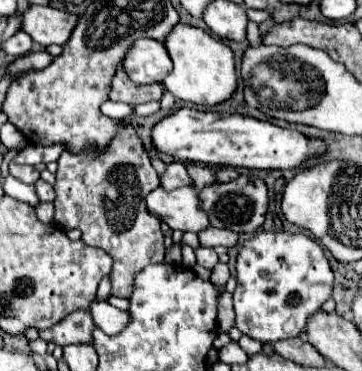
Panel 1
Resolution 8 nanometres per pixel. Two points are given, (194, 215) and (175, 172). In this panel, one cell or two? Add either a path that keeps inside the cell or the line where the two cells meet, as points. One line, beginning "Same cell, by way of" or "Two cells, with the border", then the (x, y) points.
Two cells, with the border (159, 186), (162, 186), (163, 190), (169, 192), (173, 191), (174, 189), (178, 189), (178, 187), (183, 187), (186, 185), (193, 186)

